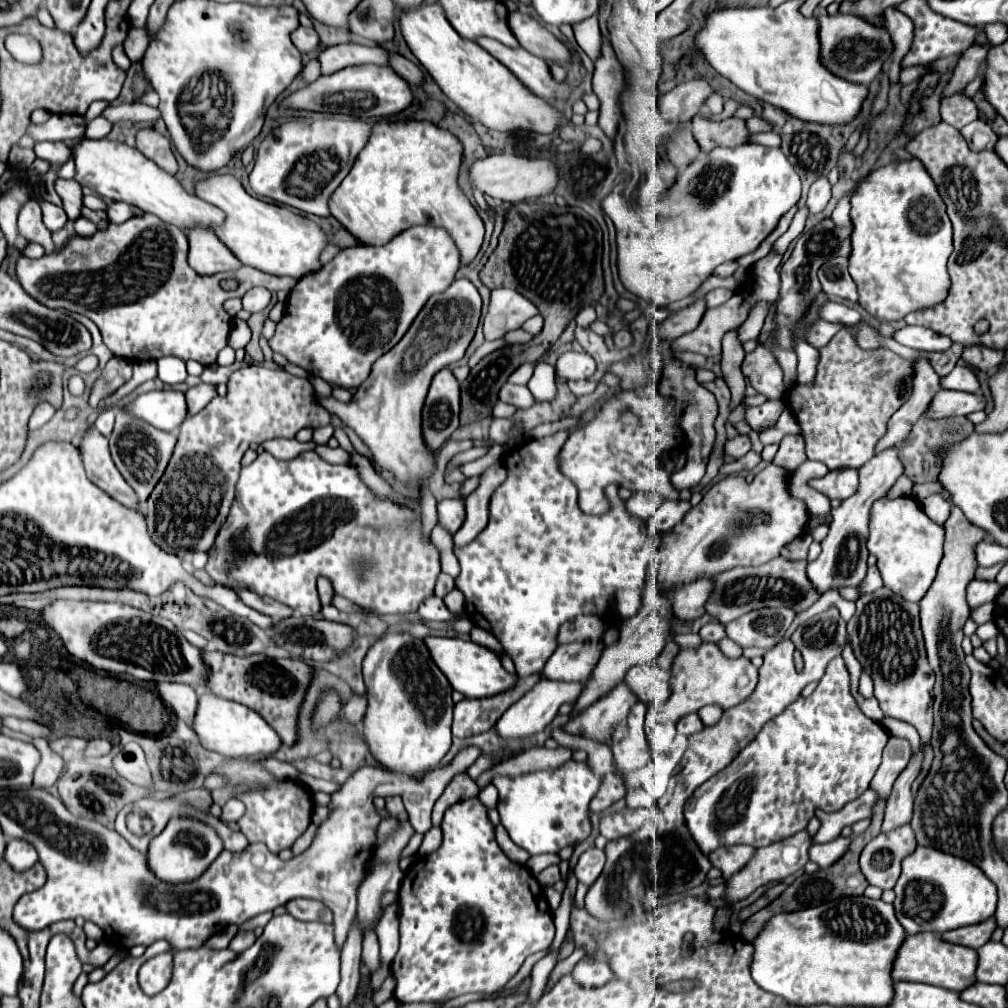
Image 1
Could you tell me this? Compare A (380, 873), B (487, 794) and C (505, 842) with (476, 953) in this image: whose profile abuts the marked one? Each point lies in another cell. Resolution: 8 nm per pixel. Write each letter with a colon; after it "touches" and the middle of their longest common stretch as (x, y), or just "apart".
A: touches (400, 883)
B: touches (482, 801)
C: touches (504, 852)

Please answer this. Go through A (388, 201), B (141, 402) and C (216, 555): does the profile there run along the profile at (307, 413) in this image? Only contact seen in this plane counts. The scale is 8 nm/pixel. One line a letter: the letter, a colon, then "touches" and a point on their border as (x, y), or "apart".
A: apart
B: touches (181, 423)
C: touches (229, 510)

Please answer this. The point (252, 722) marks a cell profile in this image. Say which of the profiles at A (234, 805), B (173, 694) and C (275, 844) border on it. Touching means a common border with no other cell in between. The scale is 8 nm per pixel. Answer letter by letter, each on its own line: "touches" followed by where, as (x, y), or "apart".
A: apart
B: touches (195, 710)
C: touches (241, 757)

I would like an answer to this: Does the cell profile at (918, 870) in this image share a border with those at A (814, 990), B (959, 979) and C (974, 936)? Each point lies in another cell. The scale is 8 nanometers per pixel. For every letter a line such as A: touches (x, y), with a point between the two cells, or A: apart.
A: touches (898, 919)
B: touches (923, 929)
C: touches (966, 925)

